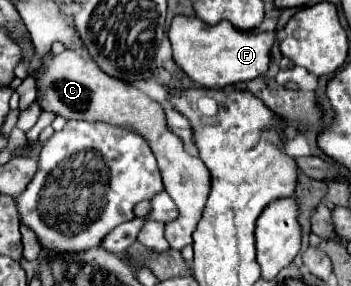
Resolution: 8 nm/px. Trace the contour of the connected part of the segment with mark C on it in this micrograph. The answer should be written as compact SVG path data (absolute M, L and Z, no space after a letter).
M65 50L59 56L47 54L43 60L45 72L37 76L39 86L39 100L43 110L53 110L55 114L63 118L77 118L77 120L89 120L89 122L109 122L117 126L133 128L135 132L141 132L145 140L149 140L149 146L153 148L153 154L157 158L163 186L173 198L173 202L179 208L179 216L165 224L165 238L171 244L173 250L183 250L189 246L193 228L197 220L201 218L201 208L205 206L205 196L209 194L209 170L201 162L199 156L191 156L183 142L167 128L163 106L155 100L151 100L147 94L137 90L135 86L117 80L109 74L101 74L101 68L93 64L93 60L85 60L75 50Z

